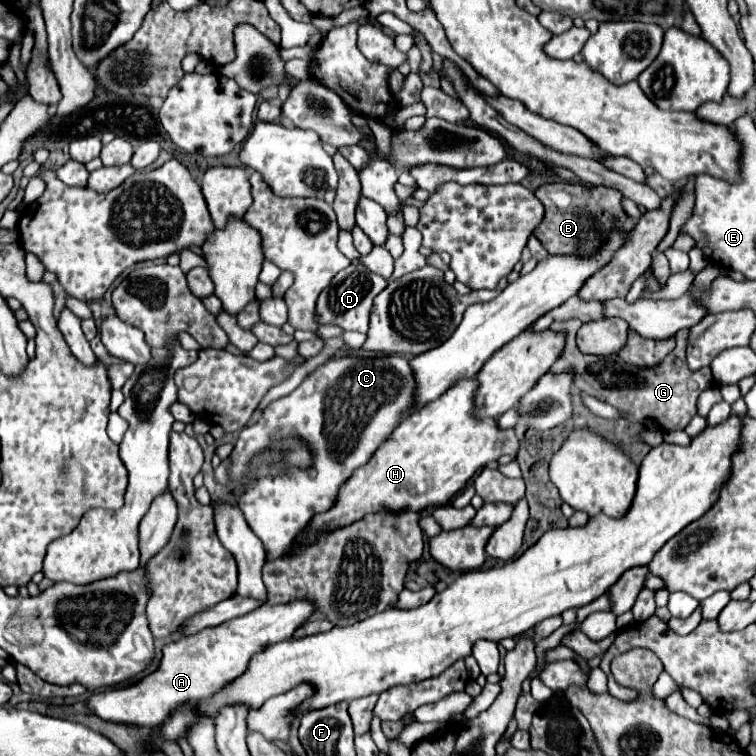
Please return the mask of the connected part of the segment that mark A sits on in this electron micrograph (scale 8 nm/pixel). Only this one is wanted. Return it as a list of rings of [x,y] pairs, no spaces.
[[[300,599],[300,601],[294,601],[294,603],[284,603],[280,607],[272,607],[272,605],[266,603],[266,605],[250,611],[248,615],[242,615],[240,619],[220,623],[220,627],[206,627],[204,631],[200,631],[196,635],[182,637],[180,641],[174,641],[174,643],[164,647],[164,659],[162,659],[158,671],[144,677],[136,685],[130,685],[130,687],[124,687],[124,689],[106,689],[106,691],[94,693],[88,699],[88,707],[90,707],[92,713],[96,713],[104,721],[114,721],[114,723],[122,723],[122,725],[138,725],[138,727],[152,729],[152,727],[160,725],[162,721],[166,721],[180,705],[200,701],[202,697],[210,697],[216,691],[224,689],[230,681],[234,681],[236,677],[240,677],[240,673],[244,673],[248,669],[248,663],[256,653],[264,651],[266,647],[270,647],[274,643],[290,639],[294,635],[294,631],[298,627],[302,627],[314,611],[316,611],[316,605],[308,599]]]

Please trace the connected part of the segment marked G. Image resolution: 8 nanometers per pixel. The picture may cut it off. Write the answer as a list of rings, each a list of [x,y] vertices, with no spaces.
[[[568,319],[566,323],[552,323],[552,331],[568,331],[568,343],[562,353],[562,357],[554,363],[552,371],[560,373],[566,369],[574,369],[574,387],[578,387],[582,393],[588,393],[600,401],[610,403],[616,407],[626,421],[642,423],[646,419],[656,421],[666,431],[684,429],[690,419],[696,415],[696,401],[700,393],[714,385],[712,371],[708,367],[700,371],[690,371],[686,365],[686,339],[688,329],[682,329],[676,333],[676,347],[674,351],[652,369],[634,369],[622,363],[620,357],[596,357],[596,355],[584,355],[578,351],[574,343],[574,319]]]

